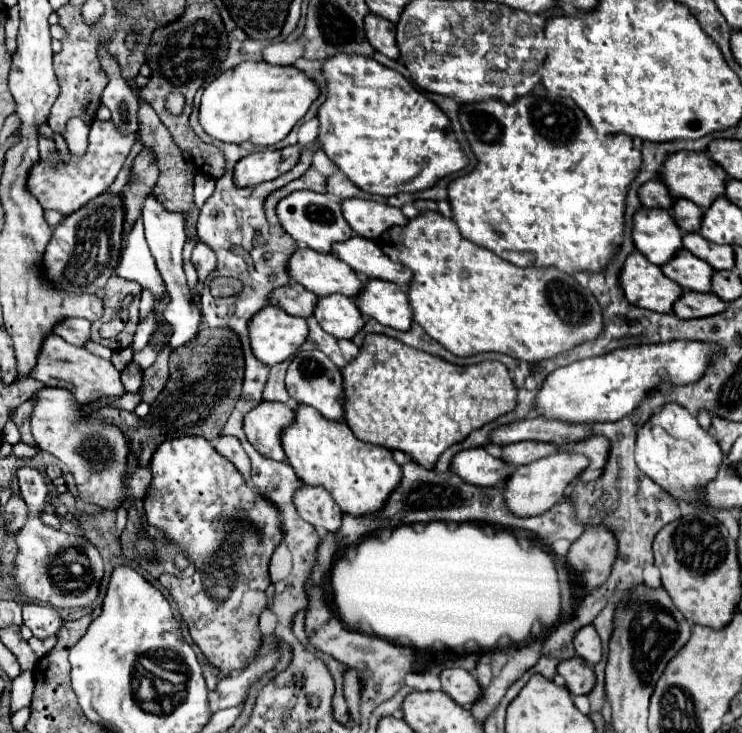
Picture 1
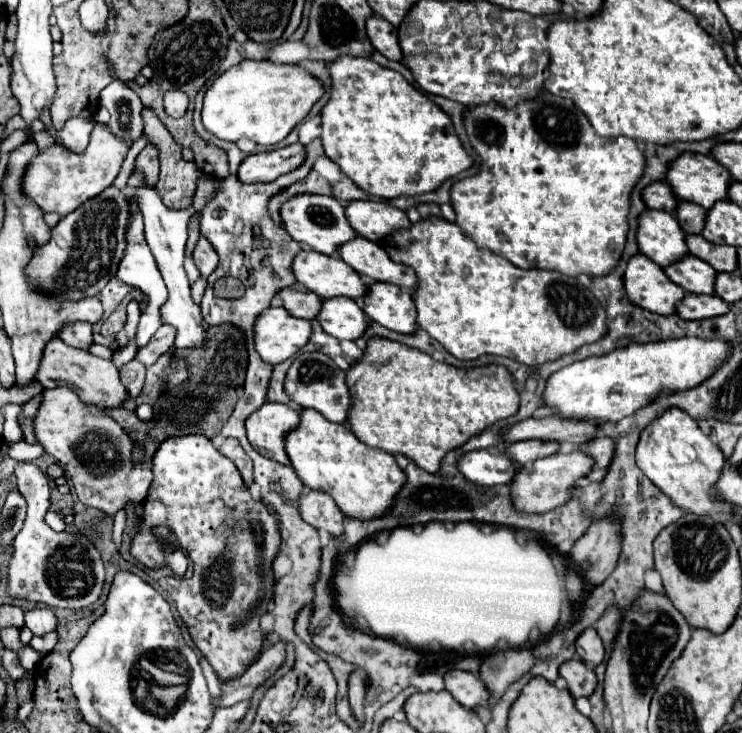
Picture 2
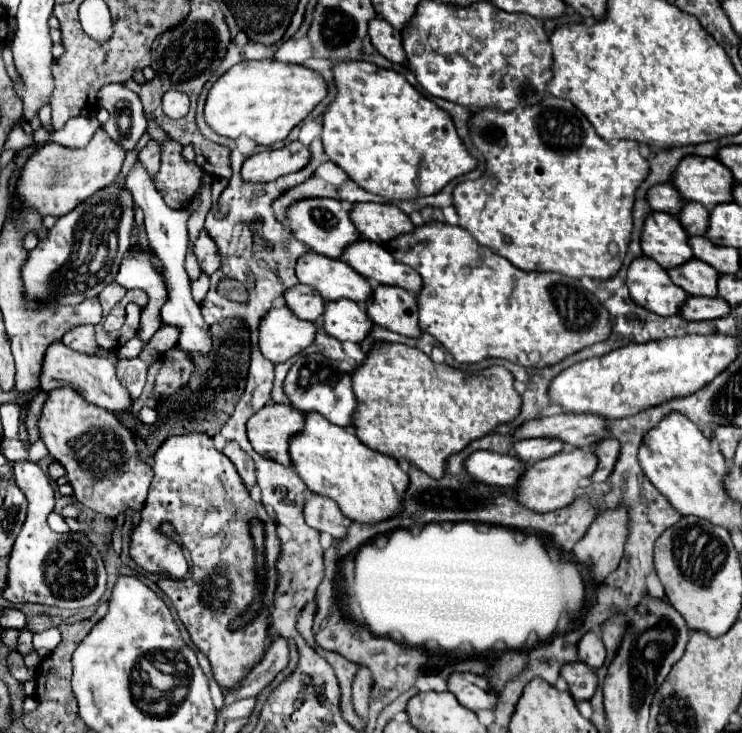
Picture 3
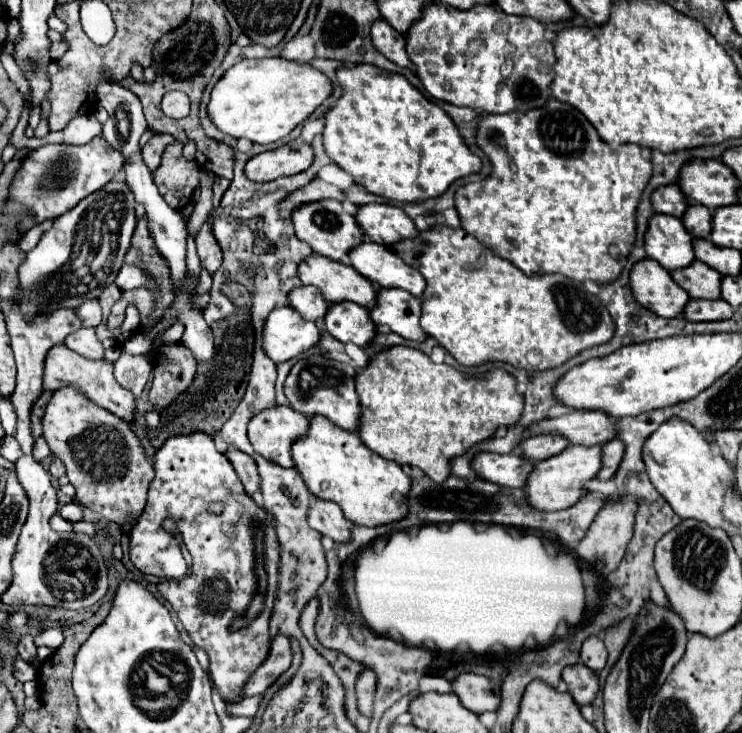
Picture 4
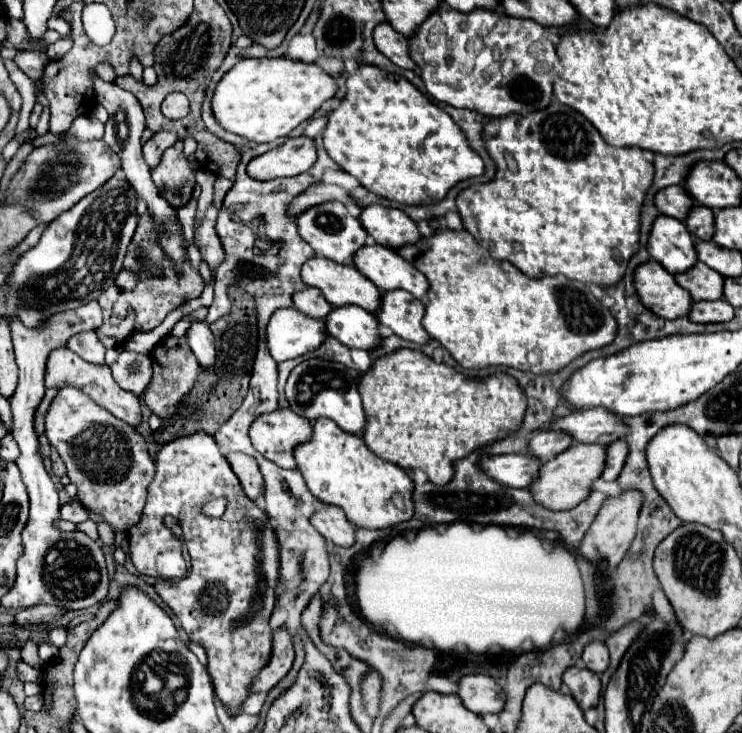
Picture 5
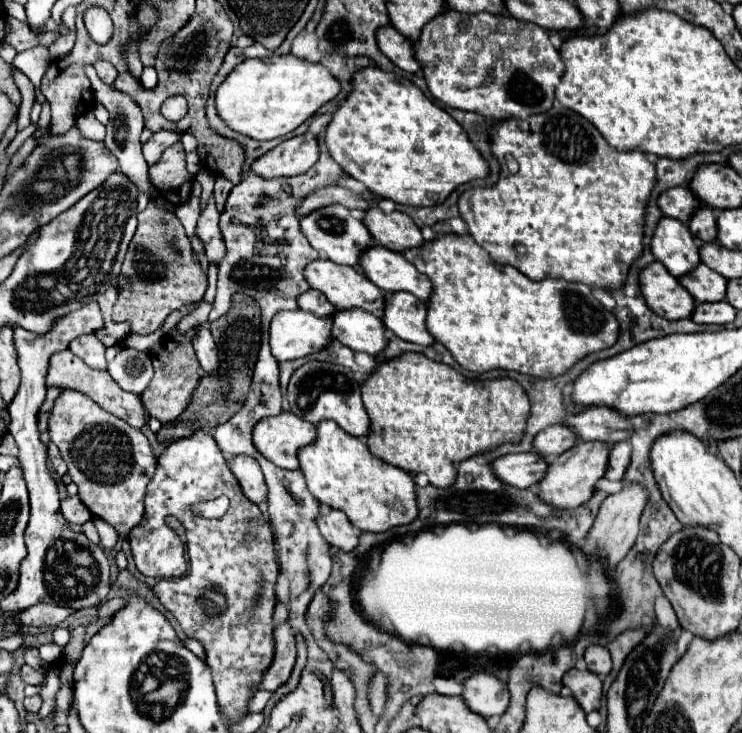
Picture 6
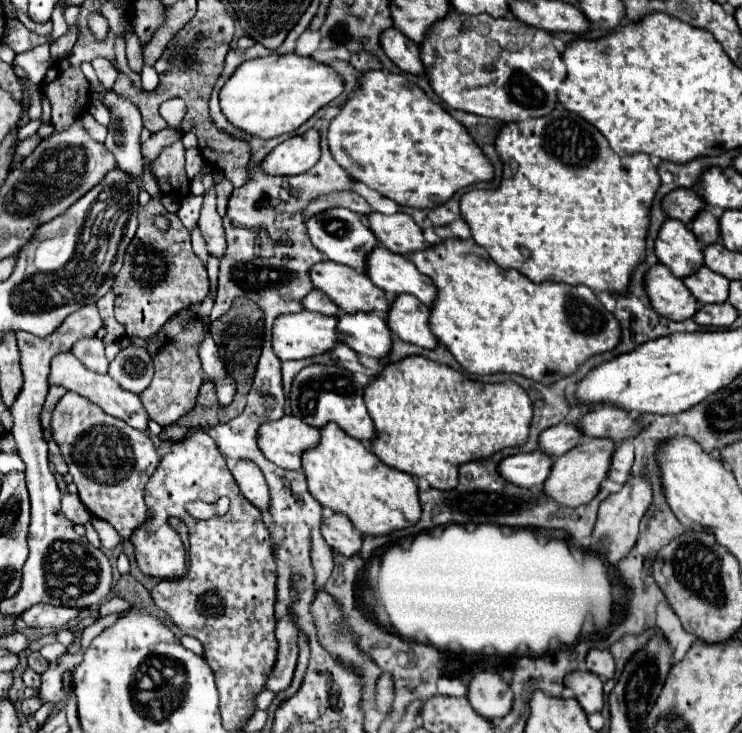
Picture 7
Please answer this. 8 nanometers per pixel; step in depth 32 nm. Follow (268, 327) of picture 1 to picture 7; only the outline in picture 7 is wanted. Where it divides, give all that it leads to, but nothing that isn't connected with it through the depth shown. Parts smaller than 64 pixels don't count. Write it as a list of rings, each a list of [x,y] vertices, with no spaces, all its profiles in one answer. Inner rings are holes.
[[[296,312],[296,314],[284,314],[274,320],[272,326],[272,348],[276,356],[284,360],[300,360],[314,354],[322,354],[338,342],[336,336],[336,316],[322,316],[318,312]]]

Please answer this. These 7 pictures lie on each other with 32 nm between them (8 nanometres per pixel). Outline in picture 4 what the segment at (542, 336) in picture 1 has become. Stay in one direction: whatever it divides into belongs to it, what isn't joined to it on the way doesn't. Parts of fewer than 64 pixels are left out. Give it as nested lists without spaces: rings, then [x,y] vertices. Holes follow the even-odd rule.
[[[432,226],[430,230],[418,232],[412,240],[400,240],[388,248],[424,276],[426,290],[422,294],[420,326],[462,366],[478,366],[482,362],[500,360],[524,370],[548,370],[560,366],[584,348],[608,342],[614,334],[614,322],[606,306],[590,294],[582,282],[562,274],[528,276],[508,260],[492,254],[462,228]]]

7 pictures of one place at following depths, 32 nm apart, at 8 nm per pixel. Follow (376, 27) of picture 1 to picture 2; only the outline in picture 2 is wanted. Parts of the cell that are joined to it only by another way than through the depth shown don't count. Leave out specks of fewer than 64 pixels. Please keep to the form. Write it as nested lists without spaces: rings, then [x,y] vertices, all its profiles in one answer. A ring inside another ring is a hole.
[[[370,16],[366,20],[366,32],[368,32],[372,46],[378,52],[382,52],[388,60],[398,62],[402,58],[402,52],[398,46],[398,30],[392,24],[388,24],[388,20],[380,16]]]

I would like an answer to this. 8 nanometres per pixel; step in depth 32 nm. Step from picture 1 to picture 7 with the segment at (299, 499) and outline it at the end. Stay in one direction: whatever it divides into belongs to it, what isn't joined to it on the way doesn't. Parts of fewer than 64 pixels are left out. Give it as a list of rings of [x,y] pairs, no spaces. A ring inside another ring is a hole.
[[[330,514],[328,518],[322,518],[322,536],[324,540],[338,550],[344,556],[354,556],[360,550],[362,534],[354,532],[352,522],[344,514]]]

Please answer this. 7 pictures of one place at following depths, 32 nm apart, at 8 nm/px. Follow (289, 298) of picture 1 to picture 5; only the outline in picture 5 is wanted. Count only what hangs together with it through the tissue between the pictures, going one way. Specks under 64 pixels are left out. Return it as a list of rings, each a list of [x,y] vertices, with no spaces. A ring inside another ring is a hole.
[[[312,286],[296,292],[296,296],[292,296],[292,300],[294,300],[296,310],[304,312],[306,316],[320,318],[320,320],[324,320],[326,314],[332,310],[332,304],[328,304],[326,298],[322,296],[322,292]]]

